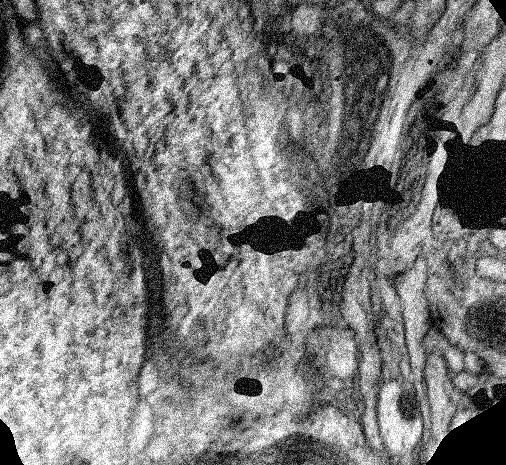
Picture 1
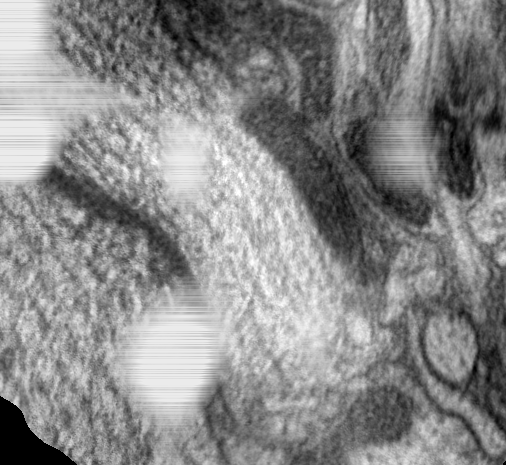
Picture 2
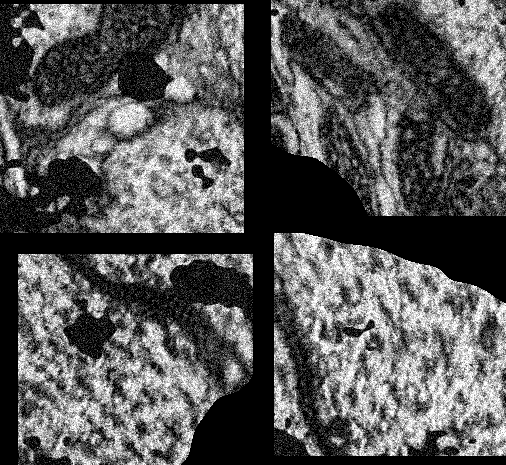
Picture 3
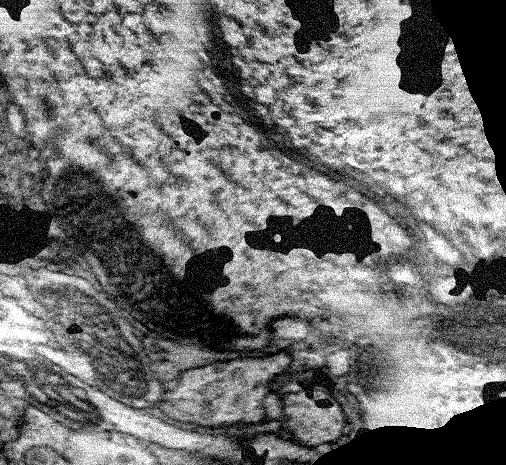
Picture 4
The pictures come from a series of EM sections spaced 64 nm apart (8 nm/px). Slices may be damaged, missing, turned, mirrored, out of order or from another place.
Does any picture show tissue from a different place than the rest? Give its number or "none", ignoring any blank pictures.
none

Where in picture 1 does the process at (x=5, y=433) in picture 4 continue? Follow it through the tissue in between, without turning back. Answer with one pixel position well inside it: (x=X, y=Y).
(x=503, y=237)

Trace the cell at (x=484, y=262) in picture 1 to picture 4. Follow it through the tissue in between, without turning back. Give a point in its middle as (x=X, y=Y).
(x=44, y=458)

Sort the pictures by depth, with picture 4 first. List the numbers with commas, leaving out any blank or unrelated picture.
4, 2, 3, 1

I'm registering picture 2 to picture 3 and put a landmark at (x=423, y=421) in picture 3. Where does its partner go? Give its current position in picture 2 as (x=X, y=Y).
(x=68, y=279)

